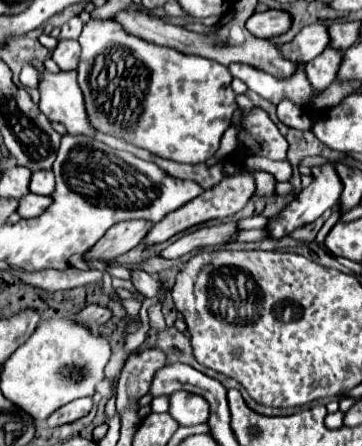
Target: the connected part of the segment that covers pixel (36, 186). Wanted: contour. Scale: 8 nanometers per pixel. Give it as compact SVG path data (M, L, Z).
M47 169L47 171L39 171L39 173L33 173L29 189L31 189L31 193L35 193L35 195L51 195L53 189L55 189L53 173L51 173L49 169Z

